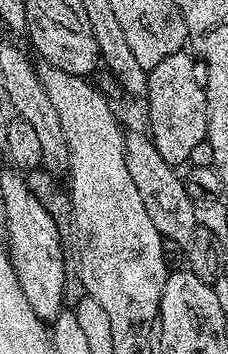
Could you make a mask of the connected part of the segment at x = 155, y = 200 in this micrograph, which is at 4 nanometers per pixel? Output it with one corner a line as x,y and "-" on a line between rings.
146,132
126,134
123,143
123,158
125,167
129,167
129,176
141,194
141,203
145,203
145,211
149,219
153,219
153,227
162,235
163,240
185,247
193,239
193,231
197,227
195,219
196,202
193,201
184,185
184,178
177,175
176,166
165,163
161,159
161,151

